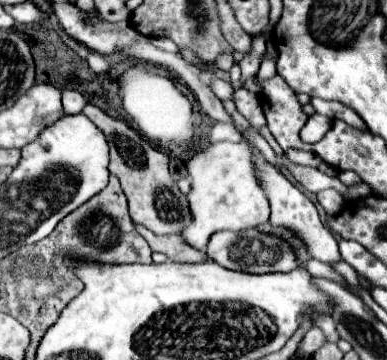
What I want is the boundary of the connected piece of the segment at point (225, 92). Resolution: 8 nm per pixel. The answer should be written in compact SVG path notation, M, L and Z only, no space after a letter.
M215 80L213 92L215 92L221 100L231 100L231 96L233 96L233 88L231 88L227 82L223 82L223 80Z

